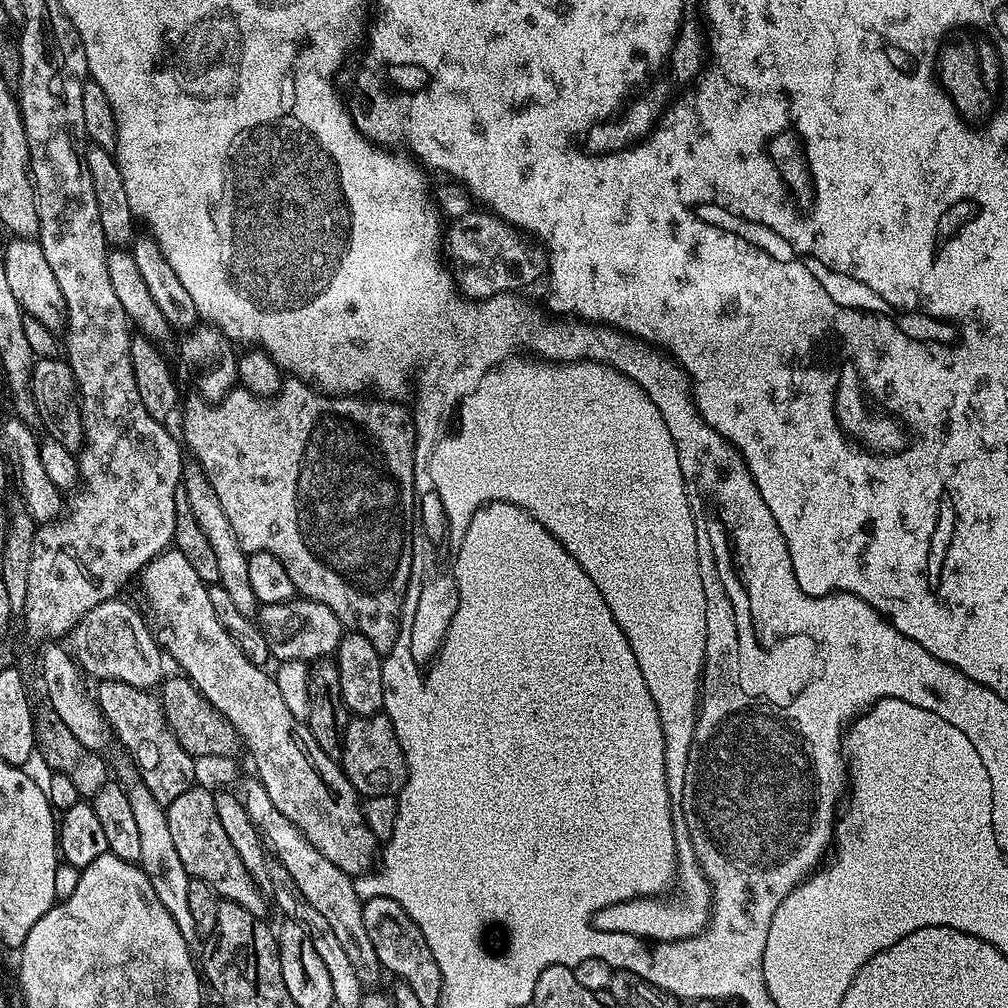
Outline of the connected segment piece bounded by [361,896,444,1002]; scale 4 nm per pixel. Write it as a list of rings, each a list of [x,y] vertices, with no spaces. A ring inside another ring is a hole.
[[[369,896],[363,901],[361,914],[368,944],[373,954],[380,959],[381,966],[408,984],[420,1000],[431,1002],[435,996],[439,997],[444,986],[444,977],[438,962],[428,949],[420,927],[408,917],[406,910],[402,910],[400,903],[388,896]]]

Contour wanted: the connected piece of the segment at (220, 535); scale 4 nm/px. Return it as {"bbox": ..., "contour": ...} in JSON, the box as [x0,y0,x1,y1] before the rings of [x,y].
{"bbox":[182,458,258,617],"contour":[[[192,458],[187,461],[186,465],[192,472],[187,472],[187,478],[182,480],[182,491],[186,494],[186,498],[192,496],[190,510],[194,510],[194,518],[198,522],[202,534],[206,534],[206,538],[210,542],[210,550],[214,550],[214,558],[218,558],[219,587],[224,588],[229,602],[242,615],[255,617],[258,612],[258,601],[254,589],[250,587],[250,573],[246,570],[248,557],[242,550],[242,546],[230,526],[230,518],[226,518],[226,510],[222,510],[222,504],[218,502],[218,494],[214,494],[214,486],[204,475],[200,463]]]}

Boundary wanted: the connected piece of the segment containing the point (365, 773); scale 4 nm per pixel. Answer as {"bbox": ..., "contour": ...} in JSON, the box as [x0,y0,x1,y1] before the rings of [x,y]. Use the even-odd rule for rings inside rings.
{"bbox":[338,714,408,797],"contour":[[[384,714],[357,716],[349,721],[343,725],[342,747],[338,753],[344,777],[361,797],[395,797],[408,778],[408,764],[404,761],[404,751],[400,748],[392,721]]]}

